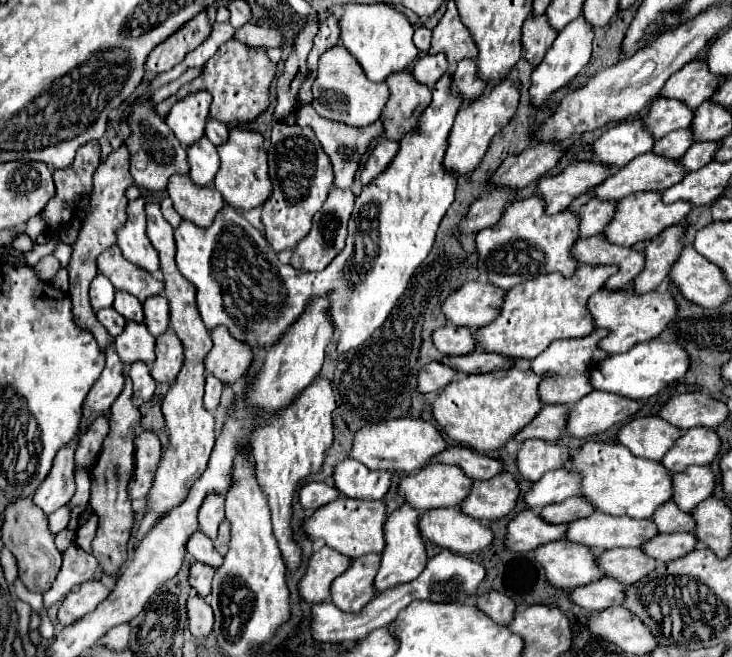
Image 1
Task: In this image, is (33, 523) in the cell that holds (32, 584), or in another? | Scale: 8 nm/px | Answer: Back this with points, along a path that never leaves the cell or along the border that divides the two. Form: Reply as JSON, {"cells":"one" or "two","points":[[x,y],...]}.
{"cells":"one","points":[[28,559]]}

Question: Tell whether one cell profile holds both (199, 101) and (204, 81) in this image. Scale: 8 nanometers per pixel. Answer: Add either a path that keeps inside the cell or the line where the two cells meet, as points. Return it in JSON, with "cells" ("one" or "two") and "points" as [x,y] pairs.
{"cells":"two","points":[[166,118],[171,107],[179,99],[184,98],[189,93],[200,90],[207,90],[212,95],[210,116]]}

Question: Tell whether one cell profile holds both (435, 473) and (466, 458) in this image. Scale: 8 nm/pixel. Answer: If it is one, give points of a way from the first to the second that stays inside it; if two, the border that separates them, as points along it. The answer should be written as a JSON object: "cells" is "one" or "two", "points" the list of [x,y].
{"cells":"two","points":[[434,460],[442,464],[456,465],[466,476],[469,476],[471,479],[474,480]]}

